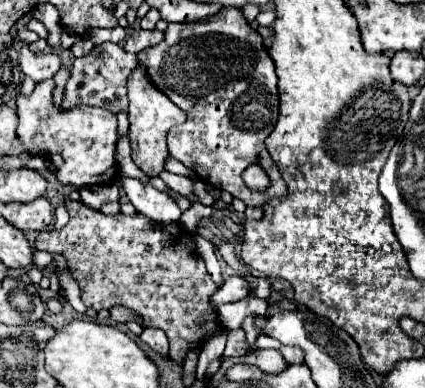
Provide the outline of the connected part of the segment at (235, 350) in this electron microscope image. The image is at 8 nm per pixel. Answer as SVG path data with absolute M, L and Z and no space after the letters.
M241 328L237 330L229 330L229 338L227 338L227 346L225 346L225 352L223 352L223 358L229 358L229 356L243 356L249 352L249 346L245 342L245 332Z

